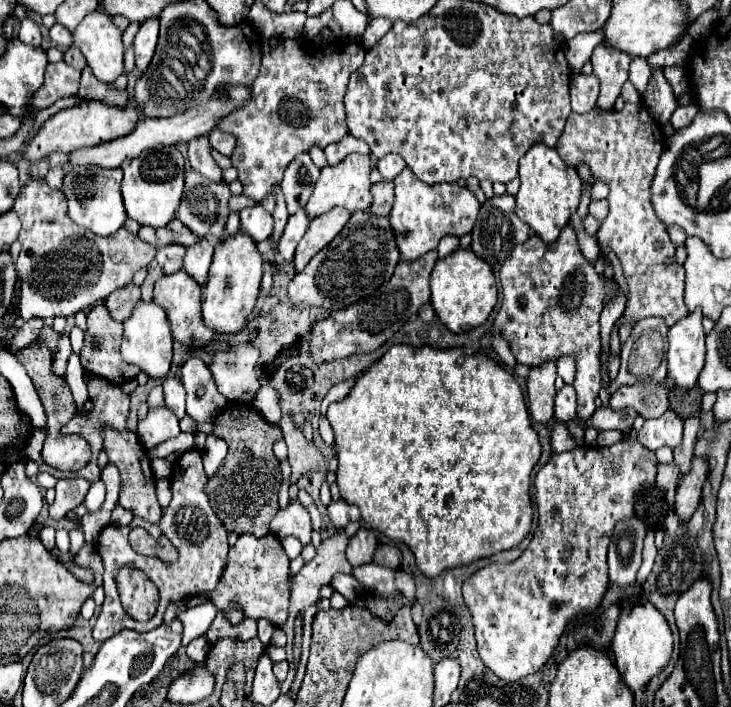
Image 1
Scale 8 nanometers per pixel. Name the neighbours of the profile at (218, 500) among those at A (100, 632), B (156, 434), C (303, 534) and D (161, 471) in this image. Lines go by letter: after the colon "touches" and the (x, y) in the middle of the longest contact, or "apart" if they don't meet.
A: touches (213, 508)
B: apart
C: touches (271, 521)
D: apart

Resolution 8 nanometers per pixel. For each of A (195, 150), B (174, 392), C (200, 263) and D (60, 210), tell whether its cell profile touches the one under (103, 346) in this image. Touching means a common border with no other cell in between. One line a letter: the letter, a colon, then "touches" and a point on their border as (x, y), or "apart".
A: apart
B: apart
C: apart
D: touches (94, 305)

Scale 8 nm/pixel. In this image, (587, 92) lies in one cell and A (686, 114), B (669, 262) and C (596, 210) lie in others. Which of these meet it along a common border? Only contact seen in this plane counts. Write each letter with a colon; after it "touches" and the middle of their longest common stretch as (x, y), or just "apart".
A: apart
B: touches (583, 113)
C: apart

